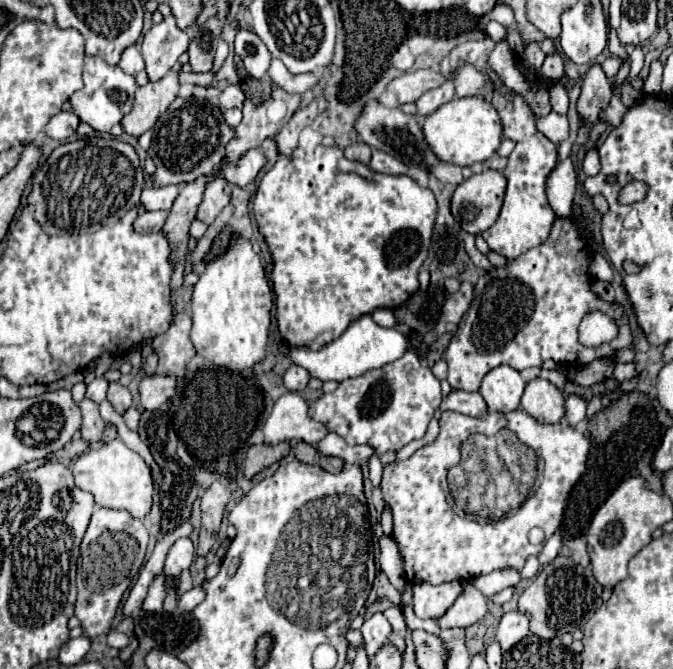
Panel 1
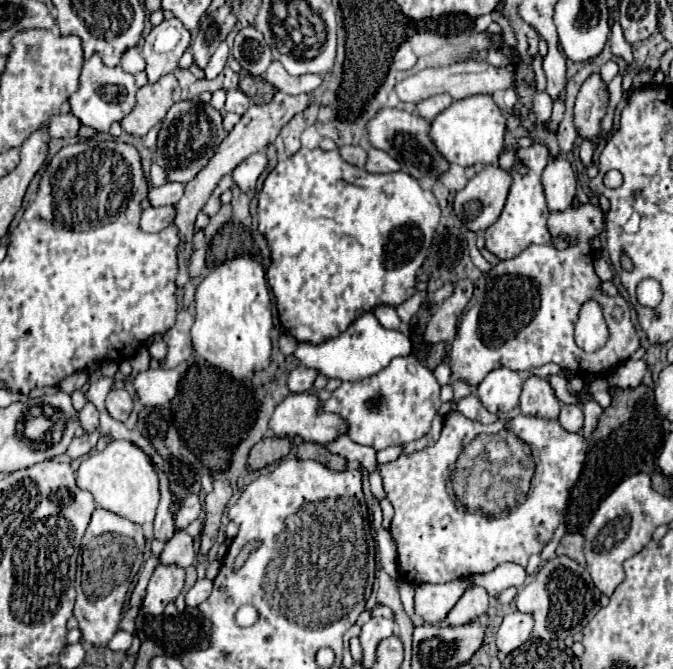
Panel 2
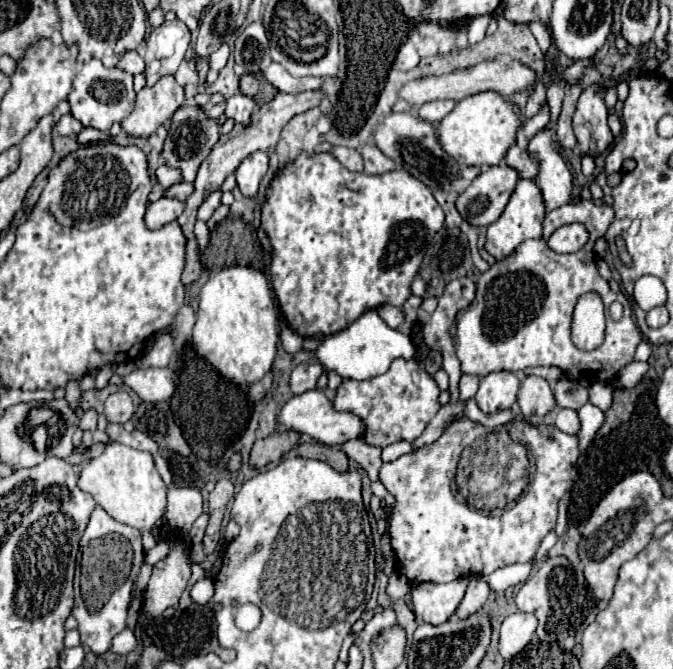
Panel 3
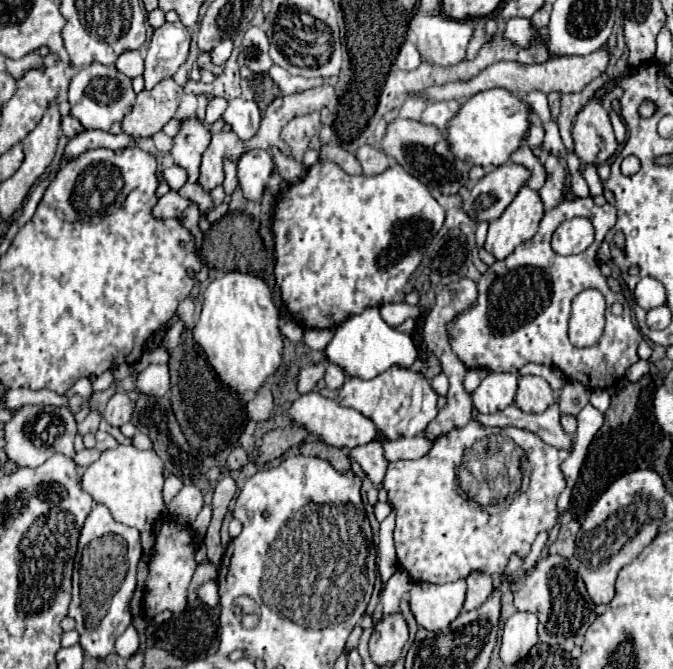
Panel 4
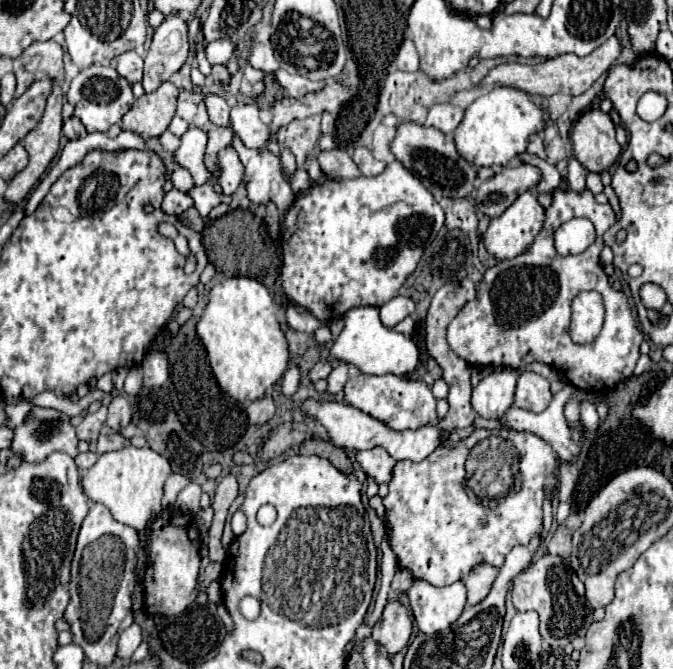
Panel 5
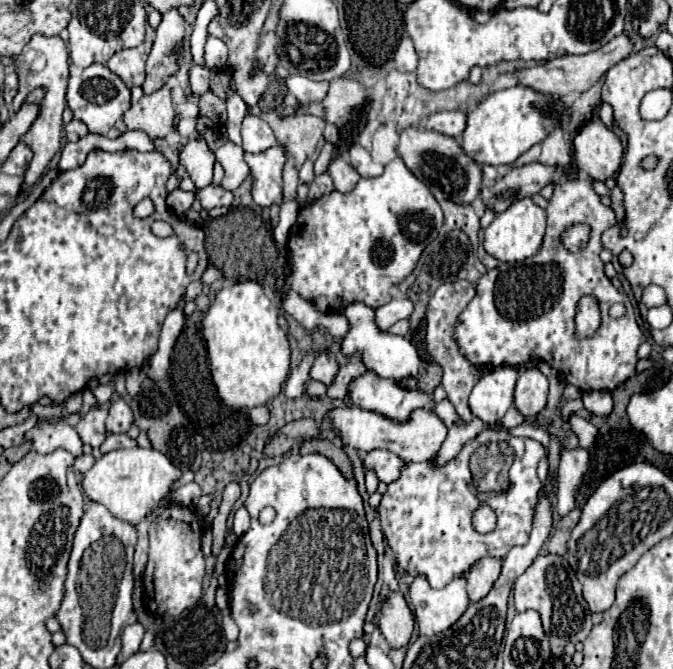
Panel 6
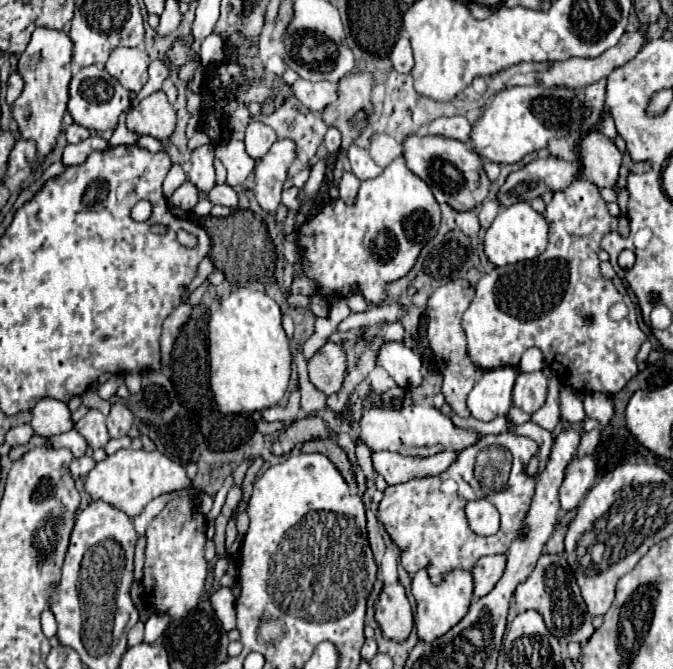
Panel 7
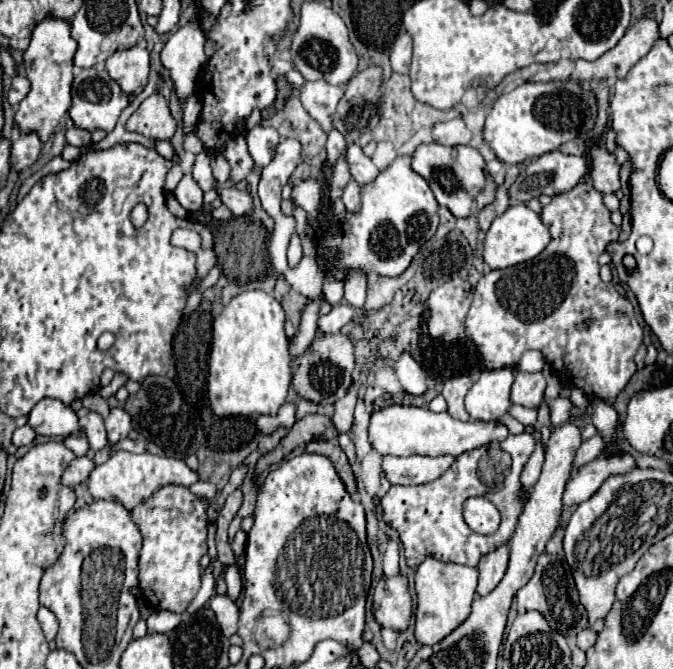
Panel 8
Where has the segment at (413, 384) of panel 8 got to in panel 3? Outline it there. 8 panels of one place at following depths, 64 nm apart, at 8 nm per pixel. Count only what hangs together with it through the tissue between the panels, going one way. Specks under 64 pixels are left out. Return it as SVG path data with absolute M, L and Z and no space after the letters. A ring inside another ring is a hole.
M368 310L348 328L322 338L322 342L312 352L312 356L328 372L336 372L342 378L350 378L350 380L368 380L378 374L384 374L390 368L392 360L396 358L404 358L404 360L414 358L414 346L406 334L388 328L376 310Z

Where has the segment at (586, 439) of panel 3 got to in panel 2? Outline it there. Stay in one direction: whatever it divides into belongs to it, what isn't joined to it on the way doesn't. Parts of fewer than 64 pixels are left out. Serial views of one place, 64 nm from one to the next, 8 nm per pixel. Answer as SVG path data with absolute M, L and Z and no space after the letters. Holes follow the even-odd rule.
M590 400L590 402L584 404L584 436L586 438L590 438L592 430L596 428L596 420L598 420L600 414L602 414L602 408L600 408L598 402Z

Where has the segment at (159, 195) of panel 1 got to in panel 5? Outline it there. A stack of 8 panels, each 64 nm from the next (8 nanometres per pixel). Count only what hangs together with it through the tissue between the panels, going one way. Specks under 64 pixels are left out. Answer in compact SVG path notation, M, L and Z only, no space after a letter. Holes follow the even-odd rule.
M206 182L206 184L202 184L202 186L192 186L192 188L188 190L188 194L192 196L194 206L196 206L196 210L200 212L202 218L206 218L208 212L210 212L214 206L218 206L220 202L226 202L226 204L230 202L230 196L216 194L210 182Z

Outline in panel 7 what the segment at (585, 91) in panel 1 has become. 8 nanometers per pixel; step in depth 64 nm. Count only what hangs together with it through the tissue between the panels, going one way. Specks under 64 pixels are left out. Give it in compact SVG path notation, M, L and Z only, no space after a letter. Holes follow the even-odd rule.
M592 130L580 140L580 164L582 174L590 182L598 188L612 188L622 164L622 152L616 148L614 140L604 136L600 130Z

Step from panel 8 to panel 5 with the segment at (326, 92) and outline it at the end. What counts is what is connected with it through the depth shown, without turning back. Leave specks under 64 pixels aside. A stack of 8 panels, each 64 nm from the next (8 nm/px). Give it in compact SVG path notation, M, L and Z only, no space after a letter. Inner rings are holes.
M276 70L274 72L274 78L280 82L280 86L286 90L286 94L288 96L294 96L294 98L324 88L324 82L322 80L314 82L314 80L308 80L304 76L290 76L286 70Z

